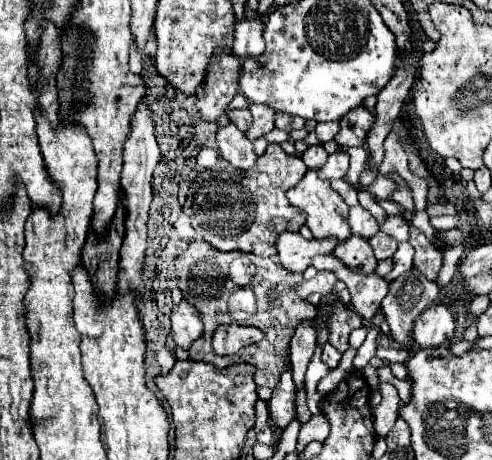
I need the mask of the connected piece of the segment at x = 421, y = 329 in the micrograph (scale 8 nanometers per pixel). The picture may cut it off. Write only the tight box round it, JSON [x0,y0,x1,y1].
[412,305,456,347]

